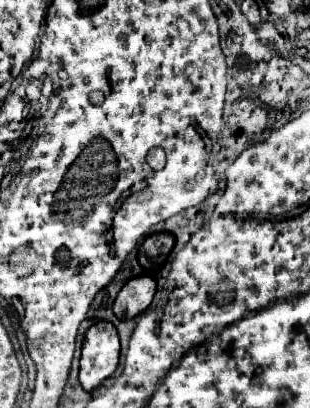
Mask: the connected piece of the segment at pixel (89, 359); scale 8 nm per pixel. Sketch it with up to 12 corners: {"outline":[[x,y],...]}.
{"outline":[[111,322],[85,332],[79,382],[97,388],[119,364]]}

